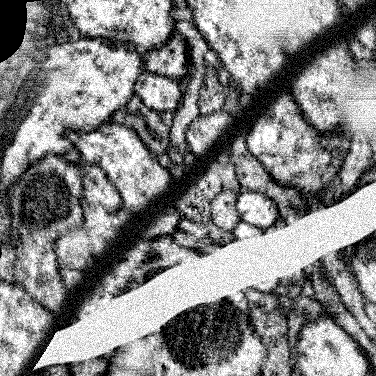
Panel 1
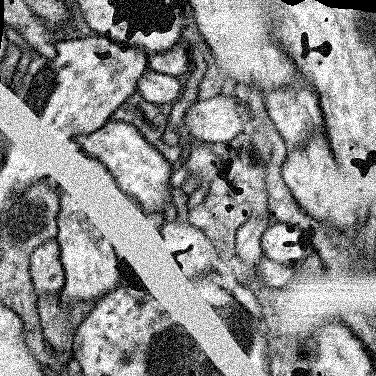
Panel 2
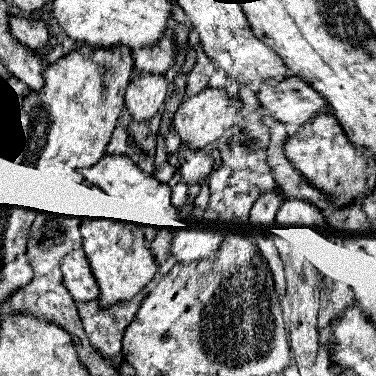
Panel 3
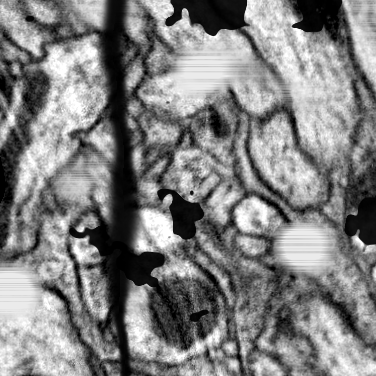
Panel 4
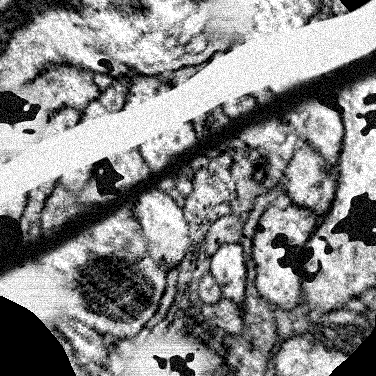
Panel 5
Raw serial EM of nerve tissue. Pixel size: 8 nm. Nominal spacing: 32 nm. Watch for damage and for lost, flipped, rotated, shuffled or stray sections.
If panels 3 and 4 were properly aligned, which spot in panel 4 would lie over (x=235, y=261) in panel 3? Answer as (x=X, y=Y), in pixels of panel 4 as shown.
(x=177, y=274)

